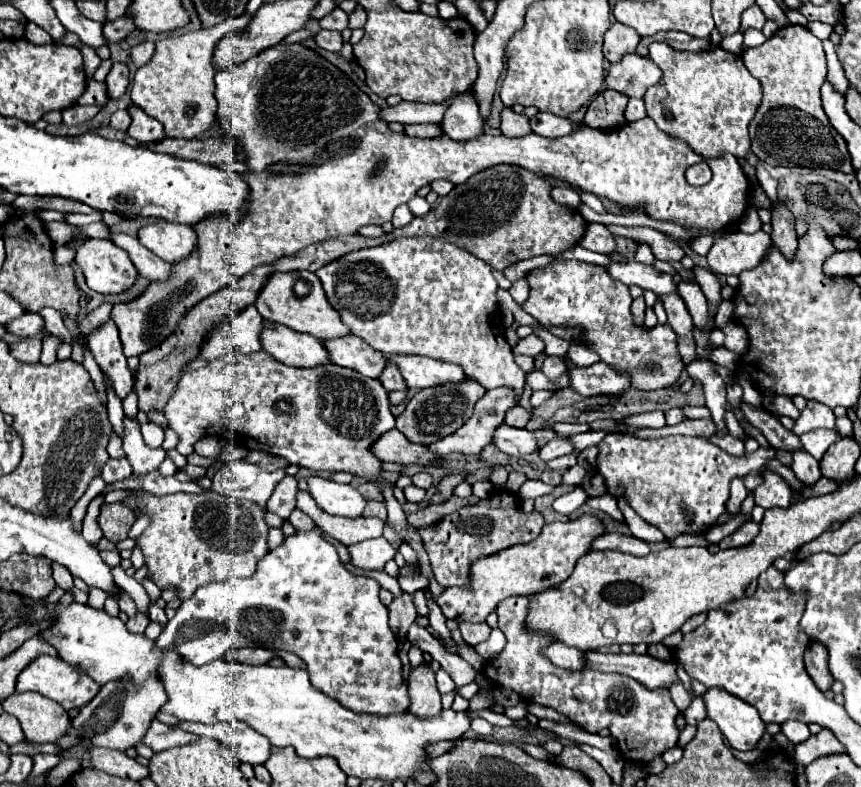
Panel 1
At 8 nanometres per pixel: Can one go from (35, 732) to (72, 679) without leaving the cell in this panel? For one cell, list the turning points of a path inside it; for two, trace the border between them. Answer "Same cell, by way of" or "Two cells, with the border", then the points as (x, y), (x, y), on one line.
Two cells, with the border (15, 693), (27, 691), (40, 692), (41, 695), (55, 700), (61, 707), (69, 711)

